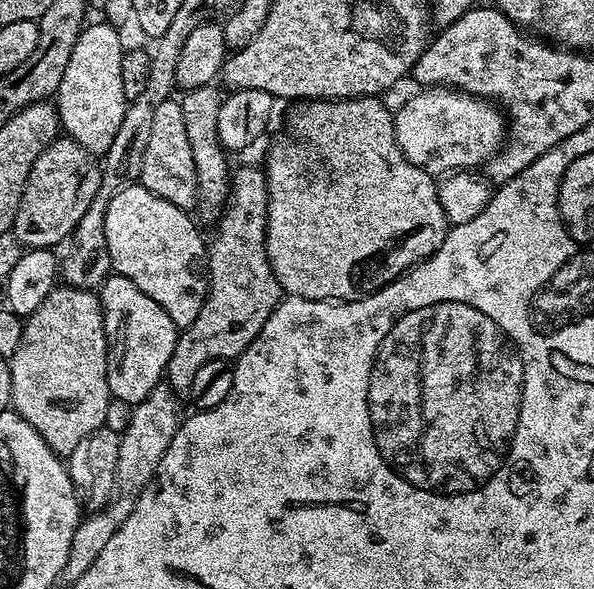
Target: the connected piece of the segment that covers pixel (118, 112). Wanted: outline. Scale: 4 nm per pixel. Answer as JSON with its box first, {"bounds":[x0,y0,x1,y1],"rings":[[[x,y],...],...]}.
{"bounds":[55,23,126,155],"rings":[[[108,23],[101,25],[86,24],[79,39],[75,43],[75,51],[71,51],[71,60],[67,62],[67,71],[63,71],[63,83],[59,83],[55,94],[57,117],[61,120],[64,136],[70,137],[79,147],[94,155],[103,155],[115,143],[115,135],[119,132],[119,123],[125,118],[126,100],[123,95],[123,44],[119,41],[116,28]]]}

